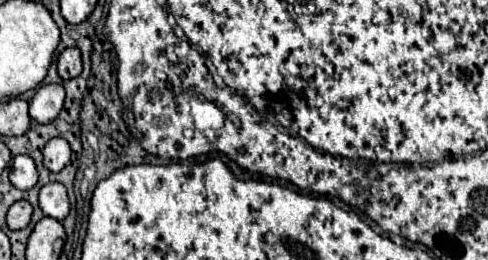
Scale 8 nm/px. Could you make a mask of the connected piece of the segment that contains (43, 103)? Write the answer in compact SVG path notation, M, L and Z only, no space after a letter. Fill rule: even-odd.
M43 85L33 101L29 103L29 115L31 119L39 121L39 123L51 123L59 111L63 109L65 103L65 87L63 85Z

